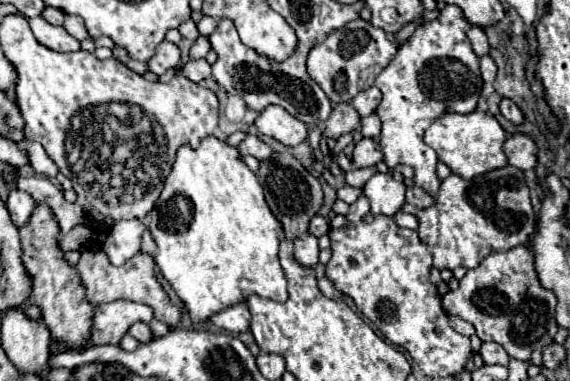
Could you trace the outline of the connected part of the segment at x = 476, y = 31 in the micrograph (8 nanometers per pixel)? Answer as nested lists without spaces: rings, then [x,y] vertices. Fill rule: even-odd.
[[[471,26],[471,28],[467,30],[467,36],[469,36],[469,40],[471,40],[473,50],[475,50],[477,56],[489,54],[489,42],[487,42],[487,36],[485,36],[485,32],[483,32],[479,26]]]

